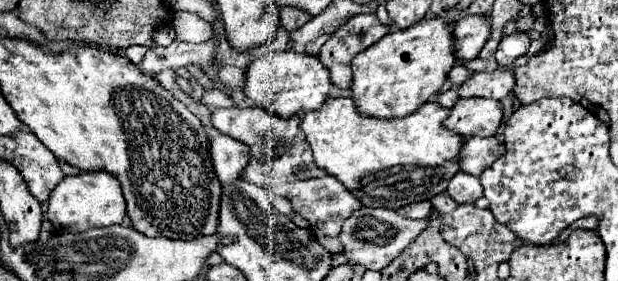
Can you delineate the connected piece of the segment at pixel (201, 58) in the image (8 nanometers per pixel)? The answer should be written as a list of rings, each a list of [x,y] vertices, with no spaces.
[[[175,40],[171,46],[161,48],[149,48],[143,60],[139,62],[139,68],[145,74],[157,74],[165,68],[183,68],[189,64],[197,66],[211,66],[211,56],[215,52],[215,40],[207,40],[203,44],[187,44]]]

